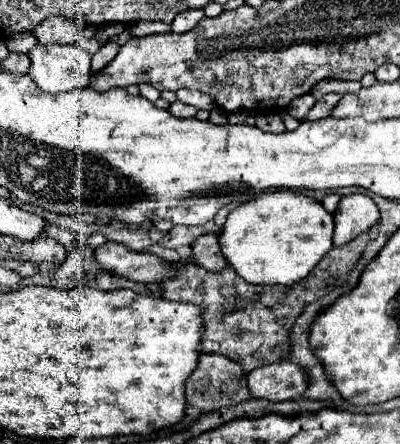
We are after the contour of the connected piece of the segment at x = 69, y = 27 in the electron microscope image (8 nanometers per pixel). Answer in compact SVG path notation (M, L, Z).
M51 16L39 24L39 28L33 30L39 44L75 44L77 42L77 24L61 18Z

